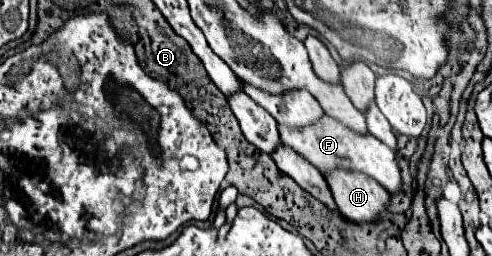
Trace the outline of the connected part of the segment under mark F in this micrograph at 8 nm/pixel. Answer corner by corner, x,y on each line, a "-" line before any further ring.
324,114
316,124
304,126
304,128
288,128
284,124
278,124
280,140
282,144
298,150
308,162
312,162
318,170
328,170
334,166
346,166
350,170
362,170
364,174
370,174
376,178
390,194
398,192
402,182
400,182
400,170
396,164
396,154
392,148
382,144
378,138
372,134
358,134
344,124
340,124
336,118

